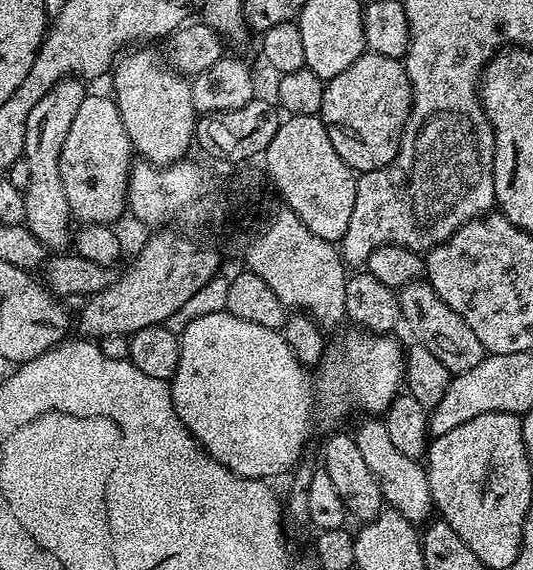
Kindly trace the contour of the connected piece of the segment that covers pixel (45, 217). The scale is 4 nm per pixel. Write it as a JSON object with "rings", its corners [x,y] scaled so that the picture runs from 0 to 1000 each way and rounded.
{"rings":[[[143,133],[111,140],[111,147],[103,147],[103,154],[96,154],[96,161],[88,161],[88,168],[81,168],[81,175],[73,175],[73,182],[66,182],[66,189],[58,189],[58,196],[51,202],[51,225],[43,239],[43,275],[51,281],[51,296],[56,302],[58,316],[43,335],[47,349],[43,393],[84,430],[86,440],[92,442],[120,440],[128,433],[122,430],[128,425],[131,430],[133,425],[133,404],[129,411],[133,377],[126,337],[118,330],[118,316],[111,309],[111,274],[118,267],[118,253],[126,253],[126,232],[133,232],[133,211],[141,211],[141,202],[148,198],[148,189],[156,184],[163,163],[159,151],[161,146]]]}

